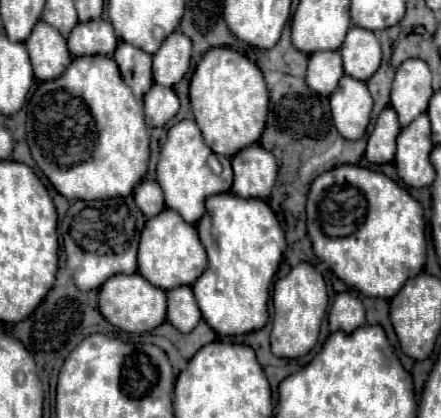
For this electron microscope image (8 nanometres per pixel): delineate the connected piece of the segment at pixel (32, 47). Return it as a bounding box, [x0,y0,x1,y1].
[26,20,72,80]

